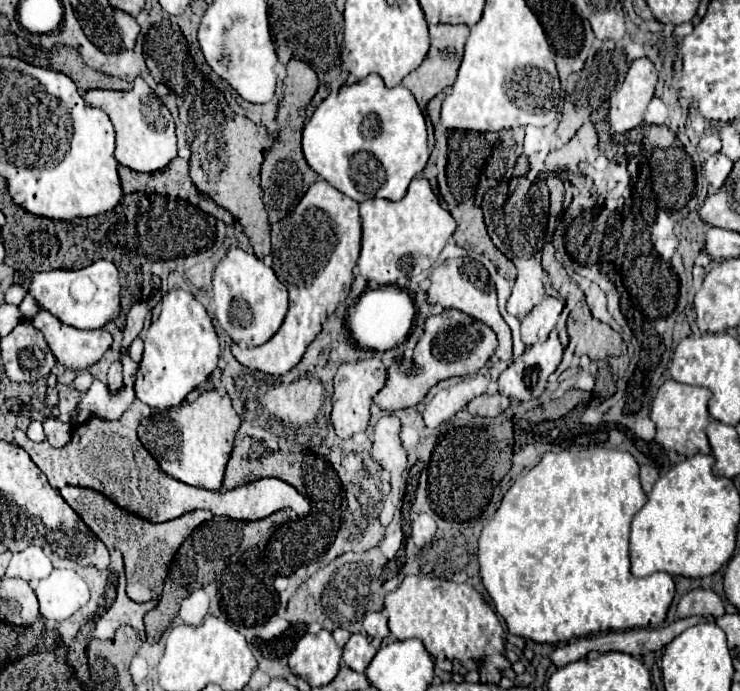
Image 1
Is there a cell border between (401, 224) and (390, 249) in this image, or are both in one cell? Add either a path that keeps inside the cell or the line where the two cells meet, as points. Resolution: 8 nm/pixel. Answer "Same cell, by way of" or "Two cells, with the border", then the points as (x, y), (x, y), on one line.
Same cell, by way of (399, 236)

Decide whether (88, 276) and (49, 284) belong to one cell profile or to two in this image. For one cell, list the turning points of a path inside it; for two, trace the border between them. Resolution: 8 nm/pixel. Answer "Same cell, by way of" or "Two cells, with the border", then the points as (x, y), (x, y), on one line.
Same cell, by way of (68, 277)

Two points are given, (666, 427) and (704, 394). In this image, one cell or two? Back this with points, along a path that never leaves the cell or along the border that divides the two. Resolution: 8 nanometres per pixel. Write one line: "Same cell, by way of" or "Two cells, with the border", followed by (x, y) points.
Same cell, by way of (672, 416), (692, 396)

